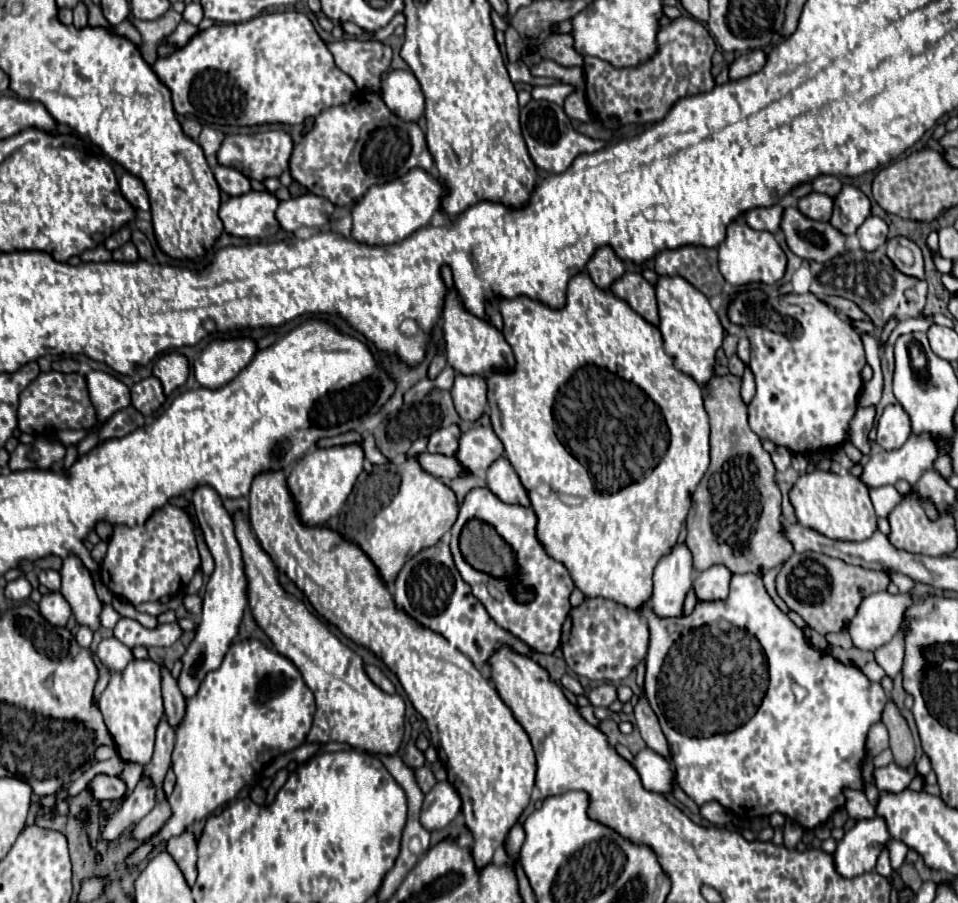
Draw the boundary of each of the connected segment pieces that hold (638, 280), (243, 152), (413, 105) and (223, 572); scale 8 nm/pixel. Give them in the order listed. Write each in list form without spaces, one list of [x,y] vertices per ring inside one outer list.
[[[625,272],[613,286],[611,292],[627,302],[639,316],[653,326],[659,326],[659,310],[655,300],[655,288],[637,272]]]
[[[267,130],[257,134],[231,134],[225,136],[221,148],[217,150],[217,164],[235,168],[243,172],[243,176],[265,182],[267,178],[279,178],[283,172],[289,170],[289,160],[293,152],[293,138],[289,132],[283,130]]]
[[[393,70],[381,82],[381,98],[401,120],[417,122],[425,112],[425,100],[417,78],[405,70]]]
[[[199,486],[197,490],[193,490],[191,500],[193,500],[205,542],[215,560],[215,572],[211,574],[209,584],[207,584],[207,592],[205,592],[203,608],[201,608],[201,622],[197,626],[197,632],[195,632],[191,644],[187,646],[185,654],[181,656],[183,668],[177,678],[177,684],[187,700],[191,696],[195,696],[195,692],[199,690],[199,684],[203,682],[203,676],[207,676],[207,672],[213,672],[215,668],[219,668],[223,656],[227,654],[227,648],[231,646],[233,638],[237,636],[239,622],[241,622],[245,606],[247,606],[247,576],[245,576],[241,546],[235,538],[233,518],[223,508],[223,502],[215,494],[215,490],[211,490],[207,486]]]

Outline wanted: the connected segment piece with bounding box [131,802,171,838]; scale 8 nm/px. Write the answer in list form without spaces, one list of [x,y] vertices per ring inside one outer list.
[[[159,802],[137,826],[131,828],[131,834],[135,838],[145,838],[155,834],[167,820],[171,818],[171,806],[167,802]]]

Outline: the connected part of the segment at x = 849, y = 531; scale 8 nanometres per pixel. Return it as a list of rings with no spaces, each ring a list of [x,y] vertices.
[[[809,472],[799,476],[797,484],[791,490],[791,504],[799,522],[805,528],[817,530],[819,534],[831,540],[849,540],[861,542],[867,540],[877,530],[877,516],[869,500],[869,488],[849,472]]]

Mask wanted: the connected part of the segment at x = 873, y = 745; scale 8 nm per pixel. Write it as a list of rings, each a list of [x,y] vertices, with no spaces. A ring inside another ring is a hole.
[[[877,722],[871,730],[869,730],[869,738],[867,738],[867,754],[869,756],[877,756],[879,752],[883,752],[889,747],[889,736],[887,728],[883,722]]]

